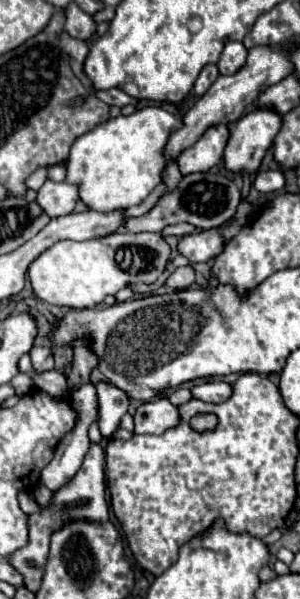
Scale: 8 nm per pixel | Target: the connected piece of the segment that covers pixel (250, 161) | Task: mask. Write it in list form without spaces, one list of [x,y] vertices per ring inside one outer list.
[[[255,109],[231,125],[231,137],[225,147],[225,169],[231,173],[257,173],[267,149],[281,129],[281,115],[271,109]]]

